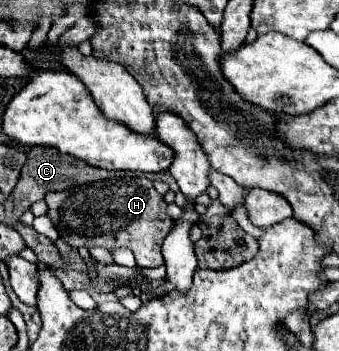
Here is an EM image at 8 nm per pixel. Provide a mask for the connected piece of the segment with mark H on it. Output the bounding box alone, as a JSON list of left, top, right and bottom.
[44,176,174,268]

